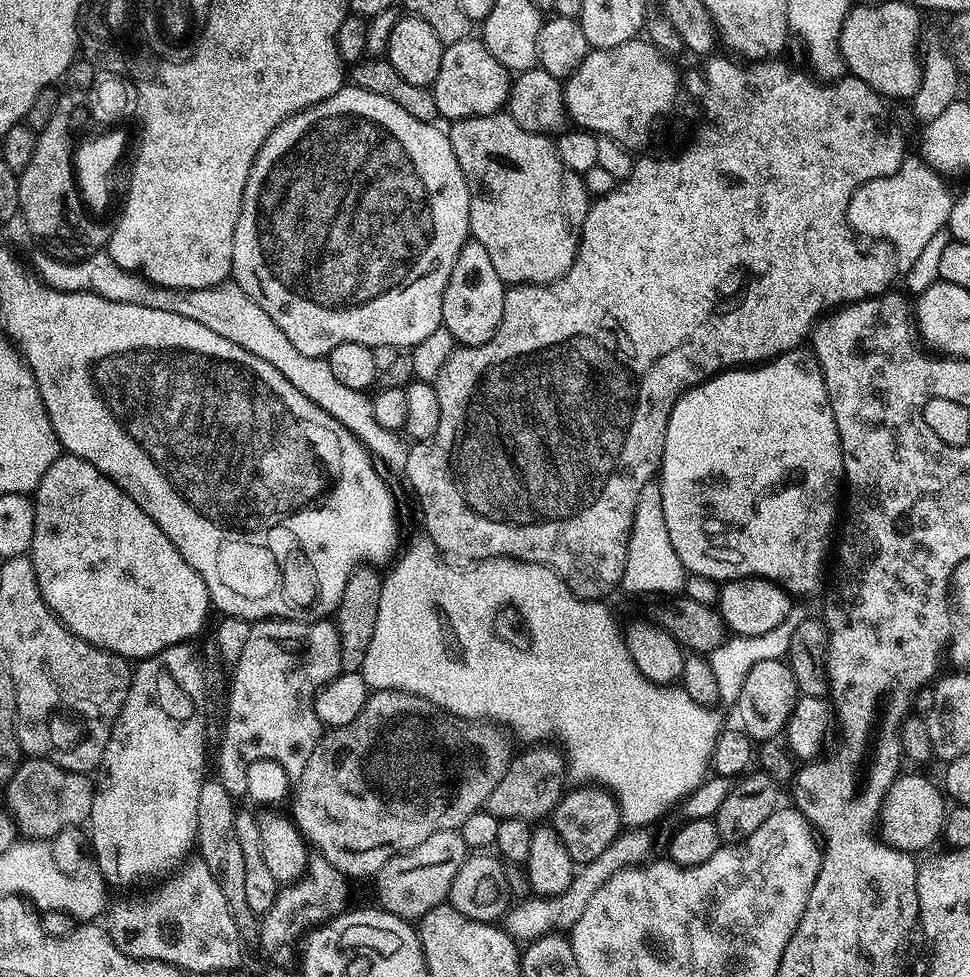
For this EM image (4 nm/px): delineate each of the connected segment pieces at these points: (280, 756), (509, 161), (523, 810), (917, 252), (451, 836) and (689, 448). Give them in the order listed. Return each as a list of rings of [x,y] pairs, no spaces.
[[[331,619],[313,620],[261,620],[253,623],[249,630],[249,637],[246,646],[243,647],[242,656],[235,662],[232,672],[232,690],[228,694],[228,717],[224,720],[224,737],[220,740],[220,773],[219,779],[228,782],[232,776],[232,771],[236,768],[236,752],[256,752],[259,759],[273,760],[286,770],[289,781],[299,782],[302,772],[306,770],[306,762],[310,762],[310,754],[314,754],[314,746],[318,746],[322,735],[322,723],[319,714],[316,713],[317,693],[325,688],[328,683],[334,680],[340,671],[340,647],[338,646],[338,634],[336,633],[335,623]]]
[[[503,111],[451,121],[447,133],[454,158],[458,158],[458,166],[462,166],[462,174],[466,178],[470,198],[468,230],[471,239],[480,243],[486,254],[490,254],[490,262],[494,262],[498,278],[502,278],[508,286],[550,284],[562,278],[576,260],[580,228],[586,222],[590,207],[590,197],[584,188],[581,173],[562,166],[555,143],[547,135],[527,132]]]
[[[532,746],[529,752],[513,759],[508,765],[506,774],[502,774],[502,782],[490,790],[490,798],[486,798],[483,811],[502,821],[506,818],[522,818],[529,822],[540,822],[543,818],[551,817],[556,804],[566,791],[566,760],[555,747]]]
[[[905,158],[892,176],[866,182],[852,195],[848,224],[861,237],[886,241],[896,252],[897,265],[908,268],[927,250],[928,243],[945,231],[954,196],[943,183],[947,184],[924,160]]]
[[[459,831],[430,834],[426,842],[414,846],[408,852],[390,858],[374,877],[375,903],[384,911],[409,922],[419,922],[430,910],[448,899],[448,891],[470,850],[462,842]]]
[[[801,346],[790,350],[789,352],[783,352],[780,356],[775,356],[774,359],[767,361],[759,366],[741,366],[735,370],[725,370],[710,380],[704,381],[702,384],[696,385],[695,388],[689,388],[680,400],[672,407],[672,413],[668,419],[668,425],[666,426],[666,438],[664,439],[664,457],[660,459],[660,471],[658,473],[658,483],[660,486],[660,493],[662,494],[662,514],[666,514],[666,528],[669,530],[670,543],[674,546],[674,551],[678,558],[681,560],[684,567],[691,575],[705,576],[711,580],[717,582],[723,582],[725,580],[737,580],[743,576],[761,576],[767,580],[774,580],[785,592],[791,594],[796,598],[808,598],[812,591],[820,584],[820,575],[824,572],[824,559],[829,559],[830,549],[834,544],[834,532],[832,536],[832,527],[837,527],[838,524],[838,512],[836,516],[836,507],[841,507],[842,504],[842,481],[844,480],[844,455],[842,454],[842,446],[840,445],[840,439],[838,438],[838,426],[834,422],[834,410],[830,406],[830,398],[828,397],[828,391],[826,390],[826,382],[824,381],[824,375],[820,369],[820,364],[816,361],[816,354],[812,351],[811,347]]]

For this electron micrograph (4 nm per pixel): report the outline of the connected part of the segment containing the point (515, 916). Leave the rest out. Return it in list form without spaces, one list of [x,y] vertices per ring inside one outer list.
[[[632,826],[621,831],[620,835],[614,838],[614,842],[610,842],[610,846],[606,846],[606,850],[602,850],[602,854],[594,858],[594,862],[583,865],[577,871],[570,886],[566,886],[562,894],[557,896],[533,895],[529,899],[513,903],[502,917],[504,931],[517,942],[531,942],[543,936],[567,933],[578,922],[578,918],[582,918],[586,905],[590,903],[590,898],[594,898],[594,894],[598,894],[598,890],[602,890],[602,886],[610,882],[614,874],[627,868],[649,863],[653,853],[651,854],[652,836],[648,832],[651,831],[644,826]]]

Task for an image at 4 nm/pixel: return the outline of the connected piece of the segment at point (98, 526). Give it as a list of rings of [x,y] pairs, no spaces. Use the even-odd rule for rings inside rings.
[[[57,455],[50,470],[46,470],[46,474],[42,474],[42,478],[38,482],[34,493],[34,503],[36,513],[34,514],[34,538],[30,549],[30,559],[34,566],[34,574],[38,578],[38,590],[48,609],[78,638],[82,638],[102,650],[118,654],[129,662],[139,662],[170,646],[191,641],[193,639],[191,636],[196,636],[203,630],[204,623],[208,620],[208,612],[210,613],[206,582],[202,582],[202,578],[194,570],[194,566],[190,566],[190,562],[186,562],[186,558],[182,558],[182,554],[176,549],[174,542],[170,542],[170,538],[166,538],[166,534],[162,534],[162,530],[156,525],[154,518],[150,518],[150,514],[146,514],[146,510],[142,510],[142,506],[138,506],[138,502],[134,502],[134,498],[126,495],[115,482],[106,478],[106,474],[102,474],[90,462],[77,456]]]

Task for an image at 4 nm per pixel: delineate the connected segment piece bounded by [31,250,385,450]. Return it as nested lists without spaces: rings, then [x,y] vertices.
[[[104,250],[93,252],[91,256],[75,262],[57,260],[47,251],[44,252],[33,254],[31,267],[35,275],[55,292],[92,292],[110,302],[150,306],[150,310],[170,310],[170,314],[182,314],[182,318],[190,318],[202,326],[210,326],[214,334],[222,334],[222,338],[230,338],[230,342],[242,345],[250,350],[250,354],[262,358],[262,362],[270,362],[289,382],[298,386],[302,394],[322,406],[326,414],[342,422],[342,426],[360,437],[369,449],[377,450],[376,448],[383,446],[385,431],[374,419],[369,393],[350,390],[350,386],[338,382],[325,357],[302,354],[302,350],[297,350],[294,342],[290,342],[290,338],[286,338],[286,334],[278,330],[278,324],[270,318],[270,314],[266,314],[266,310],[258,306],[258,302],[251,300],[236,285],[235,280],[229,278],[212,288],[171,288],[152,283],[140,272],[126,270],[118,262],[114,262],[114,258]]]

